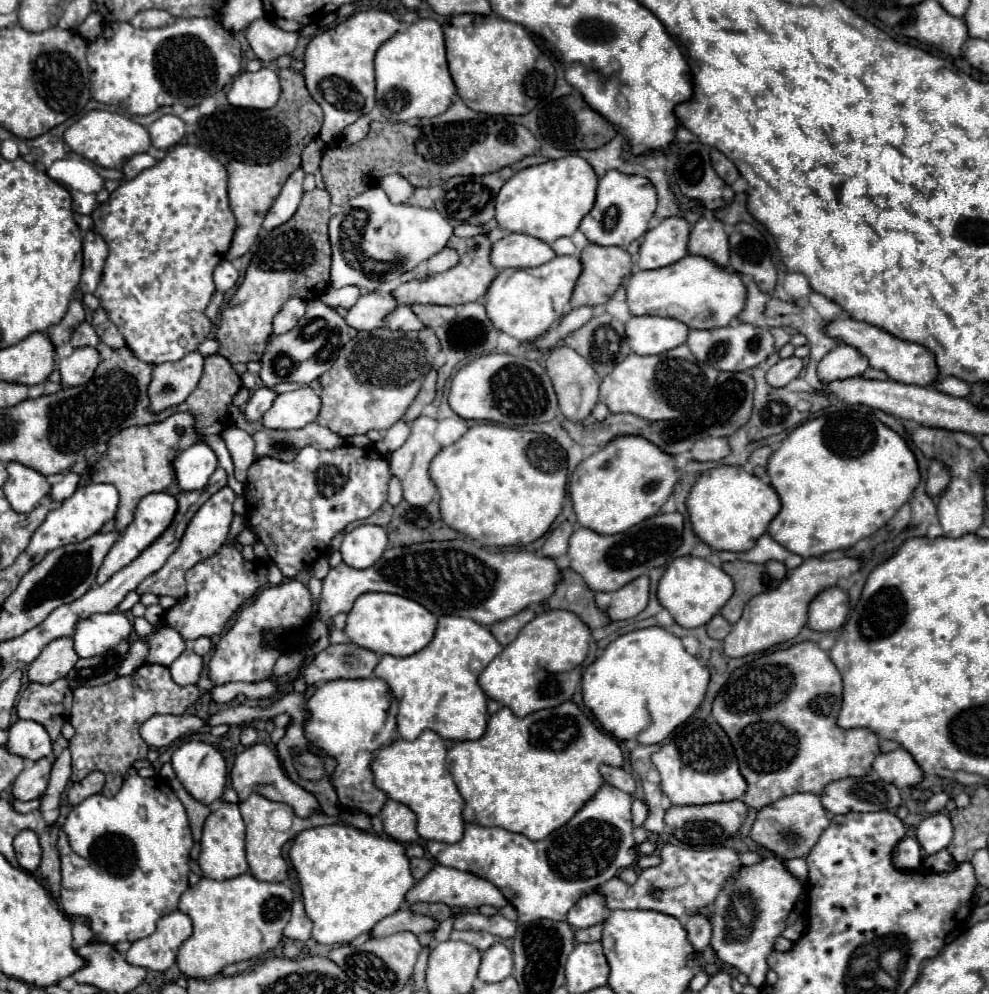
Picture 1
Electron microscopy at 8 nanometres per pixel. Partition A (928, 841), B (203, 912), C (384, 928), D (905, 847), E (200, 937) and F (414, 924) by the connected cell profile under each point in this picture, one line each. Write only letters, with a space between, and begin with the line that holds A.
A
B E
C F
D

